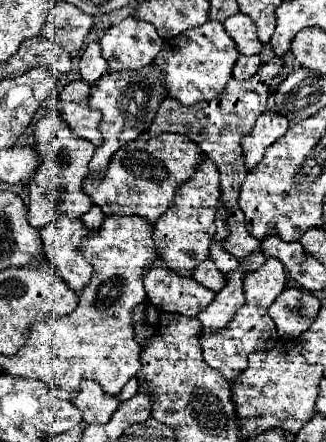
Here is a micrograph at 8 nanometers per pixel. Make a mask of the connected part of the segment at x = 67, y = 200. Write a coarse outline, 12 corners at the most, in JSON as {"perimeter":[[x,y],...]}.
{"perimeter":[[59,113],[35,125],[29,225],[81,217],[95,147]]}

